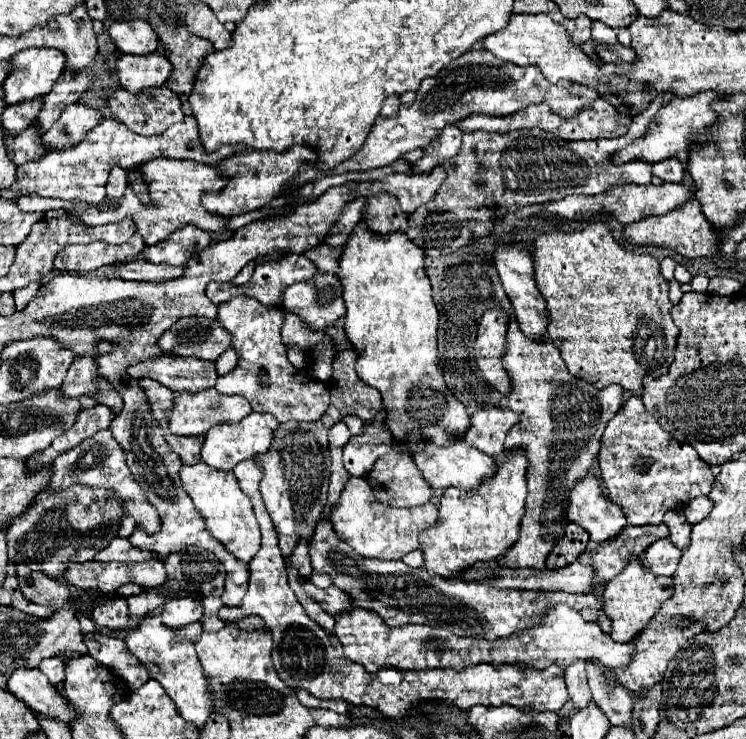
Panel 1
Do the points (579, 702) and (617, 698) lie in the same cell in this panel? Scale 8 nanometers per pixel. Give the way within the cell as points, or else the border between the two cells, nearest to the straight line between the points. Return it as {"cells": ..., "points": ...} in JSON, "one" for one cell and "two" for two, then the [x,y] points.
{"cells":"two","points":[[585,662],[585,670],[587,673],[589,690],[591,690],[592,692],[593,702]]}

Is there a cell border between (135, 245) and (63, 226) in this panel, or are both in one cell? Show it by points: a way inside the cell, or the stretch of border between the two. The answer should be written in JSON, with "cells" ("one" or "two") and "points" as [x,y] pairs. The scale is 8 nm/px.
{"cells":"two","points":[[55,268],[54,263],[57,254],[62,252],[62,249],[68,245],[89,245],[98,241],[121,245],[129,241],[132,235],[138,231]]}

